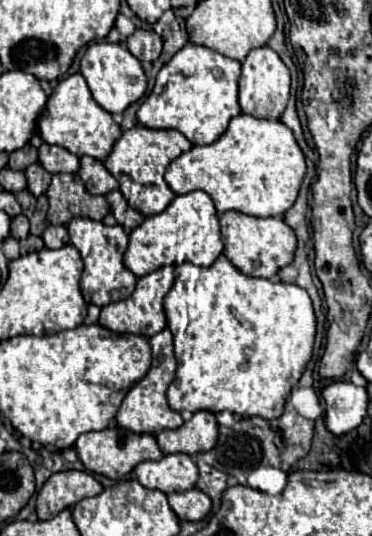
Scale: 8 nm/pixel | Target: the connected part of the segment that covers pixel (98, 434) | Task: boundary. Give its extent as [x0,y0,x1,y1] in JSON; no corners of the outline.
[75,427,163,481]

